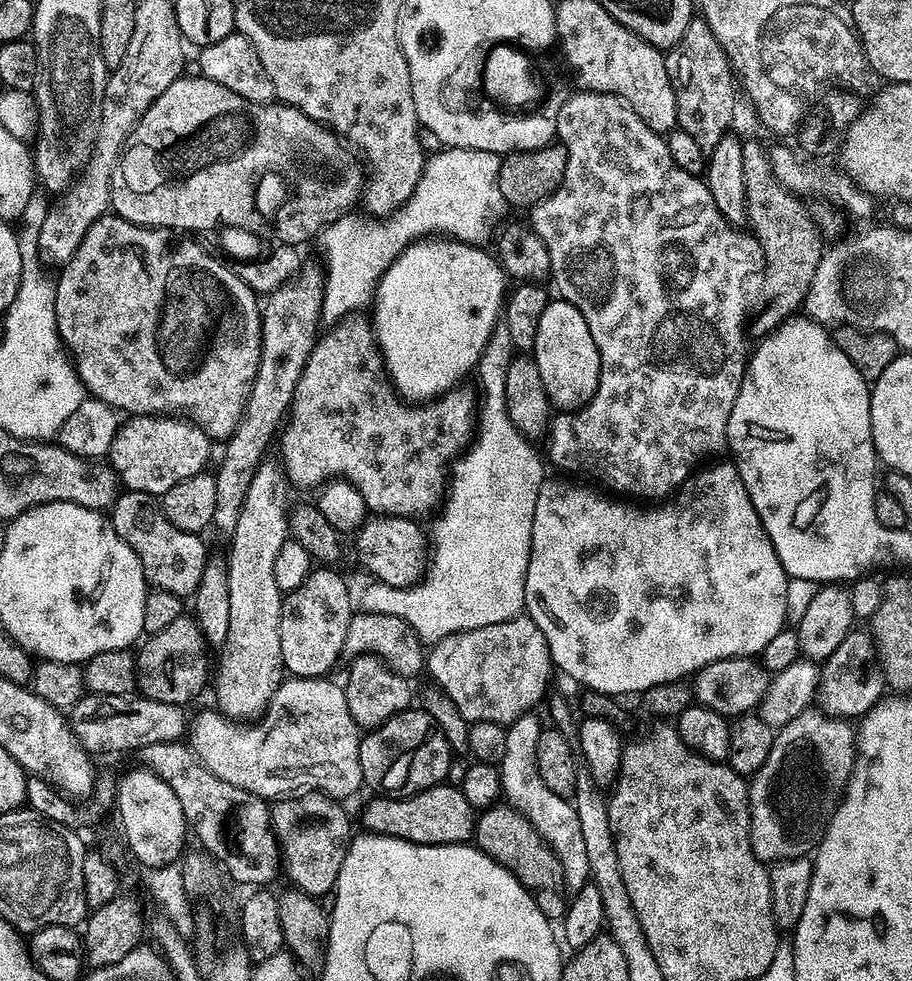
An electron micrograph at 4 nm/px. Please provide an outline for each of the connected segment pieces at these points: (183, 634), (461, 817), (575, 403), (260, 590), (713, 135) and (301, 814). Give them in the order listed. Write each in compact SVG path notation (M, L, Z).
M185 614L179 616L166 630L158 630L151 633L139 645L140 652L135 653L136 658L136 683L139 691L150 699L157 699L158 702L174 703L178 705L187 705L187 700L192 700L204 688L204 683L209 683L210 672L208 676L208 652L210 645L205 642L204 635L199 624L191 615Z
M436 784L412 796L380 794L364 808L364 828L379 836L393 836L415 844L463 844L473 839L477 813L459 787Z
M563 298L549 299L542 318L538 318L538 334L530 355L536 361L553 409L575 410L592 401L600 385L600 351L594 346L588 318L577 304Z
M261 462L256 467L250 488L246 490L246 502L242 502L242 514L238 514L238 526L230 533L232 545L228 548L228 581L230 582L230 630L226 630L226 642L219 649L220 673L215 673L216 702L219 711L229 720L252 722L264 715L274 690L286 678L284 659L282 658L282 606L284 596L274 578L274 562L278 559L278 550L290 539L290 503L286 473L279 463Z
M694 18L690 26L686 26L686 34L678 38L673 48L667 49L664 61L674 86L678 127L686 130L686 134L691 134L705 154L712 153L714 146L718 146L718 142L729 135L731 128L728 127L736 112L738 84L728 56L722 50L718 38L714 38L708 23L702 18Z
M319 790L309 791L307 794L296 794L291 798L281 798L271 805L272 824L276 836L280 841L280 855L282 857L282 872L288 875L288 884L300 892L305 892L317 898L331 893L336 886L336 879L342 870L342 862L352 844L354 829L348 821L348 812L343 808L339 799L324 795Z

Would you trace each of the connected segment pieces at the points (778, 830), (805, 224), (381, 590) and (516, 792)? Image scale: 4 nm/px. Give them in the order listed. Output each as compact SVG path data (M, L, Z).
M809 710L773 735L770 754L748 785L750 842L759 860L808 856L824 837L856 765L857 729L848 724L845 717Z
M750 138L744 140L742 175L746 177L750 228L764 252L764 281L750 308L750 332L753 337L763 338L801 311L810 282L814 282L818 262L824 257L826 240L817 217L804 209L805 201L799 195L780 184L778 176L771 170L765 149L760 149L759 142Z
M501 322L497 324L490 342L486 342L486 350L478 365L478 388L482 395L478 400L474 439L451 465L446 495L439 509L440 517L433 522L432 532L430 528L430 559L423 577L408 588L372 582L358 596L358 604L363 611L394 614L394 618L402 618L428 646L437 644L442 638L455 632L492 626L494 622L504 622L525 611L524 591L526 570L530 562L534 506L538 502L538 490L544 485L546 473L545 461L542 456L540 461L540 456L536 453L537 445L523 436L518 426L514 426L506 406L506 370L513 355L510 330Z
M525 714L512 721L506 728L506 754L502 754L502 758L498 761L500 770L500 790L503 797L511 807L519 809L521 813L534 826L542 838L554 850L554 854L558 854L558 862L562 862L564 867L564 877L566 878L566 886L569 893L576 893L582 890L582 886L589 883L590 880L590 863L586 858L585 839L582 838L581 823L578 822L578 814L576 813L573 801L567 796L559 796L554 794L554 790L550 790L550 786L546 786L546 782L542 782L542 774L538 774L538 738L542 731L542 723L536 717L536 714Z

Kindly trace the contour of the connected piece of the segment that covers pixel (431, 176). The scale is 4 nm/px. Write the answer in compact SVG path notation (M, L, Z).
M445 147L443 151L431 154L425 159L422 178L418 180L418 186L414 186L414 194L391 216L369 218L367 215L364 217L349 214L326 224L318 236L320 252L324 255L321 321L331 326L345 320L347 316L367 309L374 299L376 284L382 278L382 274L388 269L390 262L394 262L394 258L398 258L401 250L407 248L413 240L419 240L429 234L445 234L456 240L465 240L468 244L487 245L493 239L494 229L505 219L503 216L506 201L498 186L501 159L499 152Z

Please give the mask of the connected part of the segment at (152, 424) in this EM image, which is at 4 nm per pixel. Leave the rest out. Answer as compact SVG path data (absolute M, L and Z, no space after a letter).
M136 414L125 419L112 443L110 463L120 477L123 487L130 492L145 492L153 498L160 498L172 486L191 476L203 473L209 466L214 441L197 424L187 418L177 418L172 414Z

